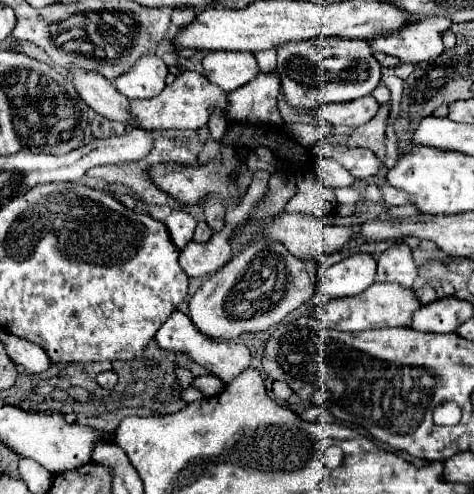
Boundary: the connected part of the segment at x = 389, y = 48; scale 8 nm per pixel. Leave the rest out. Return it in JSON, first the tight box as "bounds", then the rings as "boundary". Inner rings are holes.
{"bounds":[371,16,449,63],"boundary":[[[449,16],[427,17],[417,23],[409,23],[401,31],[395,31],[389,37],[377,39],[371,43],[371,51],[383,51],[387,55],[395,55],[401,63],[423,63],[439,57],[443,53],[441,31],[449,29]]]}

